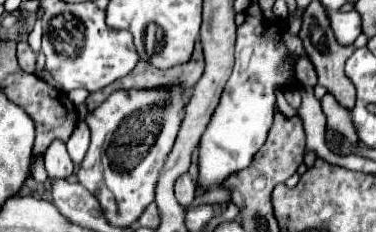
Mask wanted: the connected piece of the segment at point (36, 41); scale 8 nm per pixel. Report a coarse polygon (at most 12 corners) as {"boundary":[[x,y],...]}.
{"boundary":[[41,22],[33,24],[27,42],[33,52],[41,50]]}

